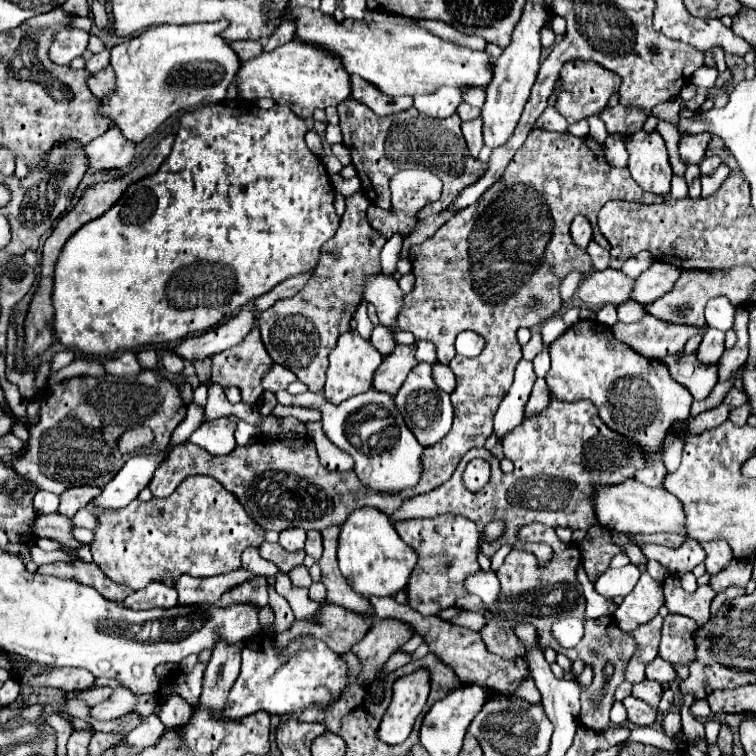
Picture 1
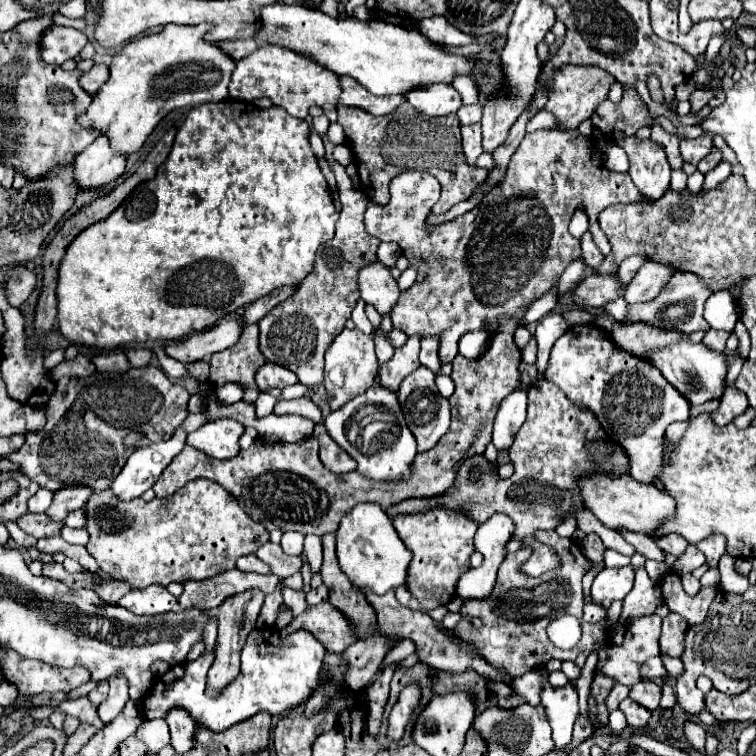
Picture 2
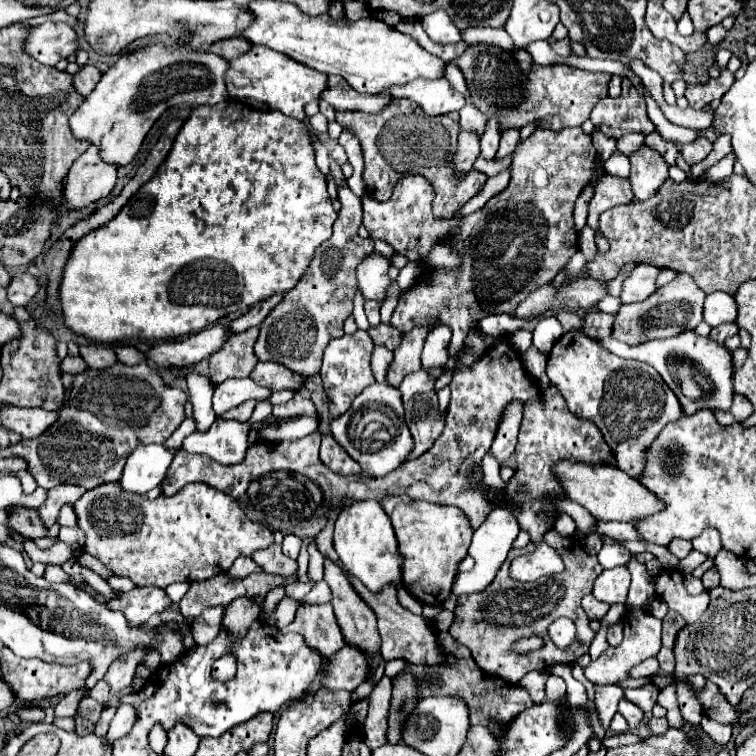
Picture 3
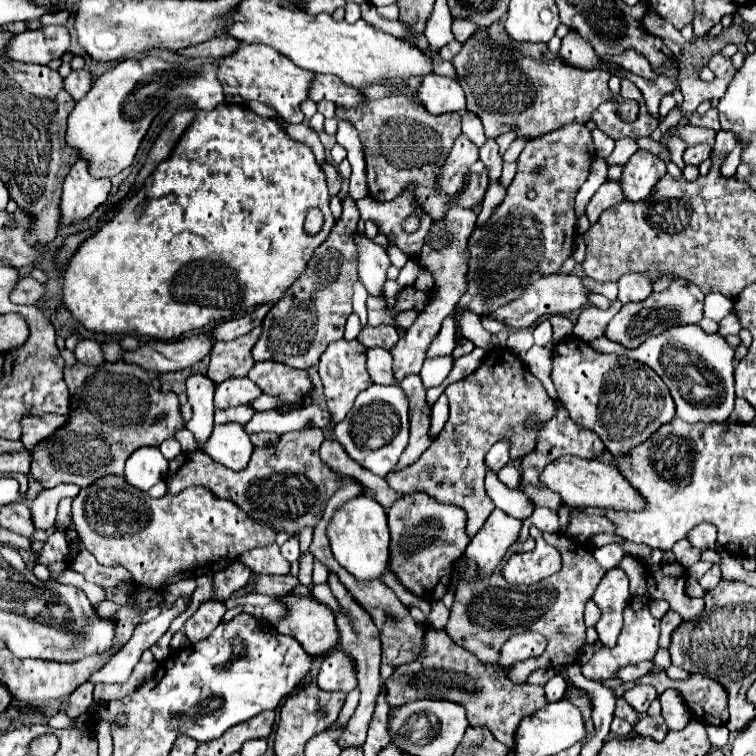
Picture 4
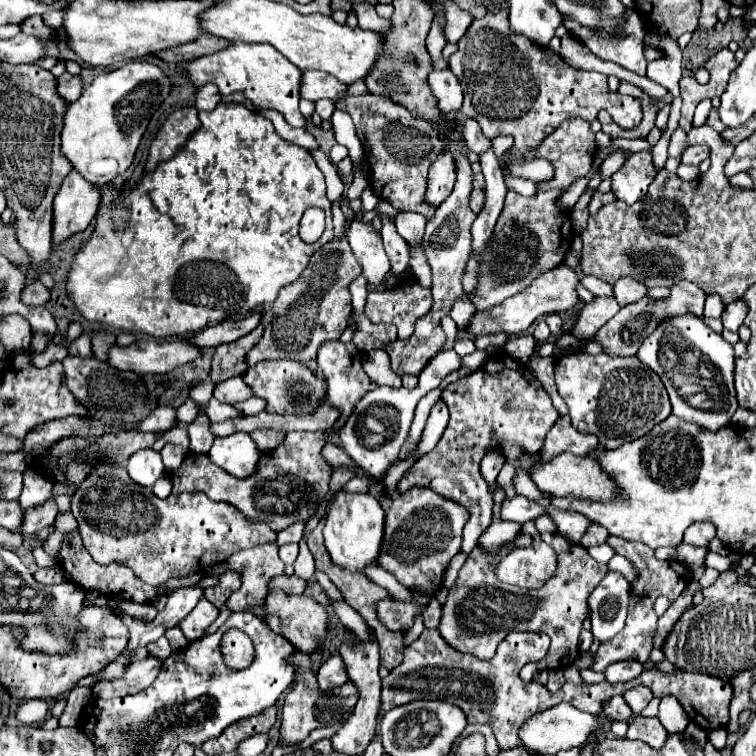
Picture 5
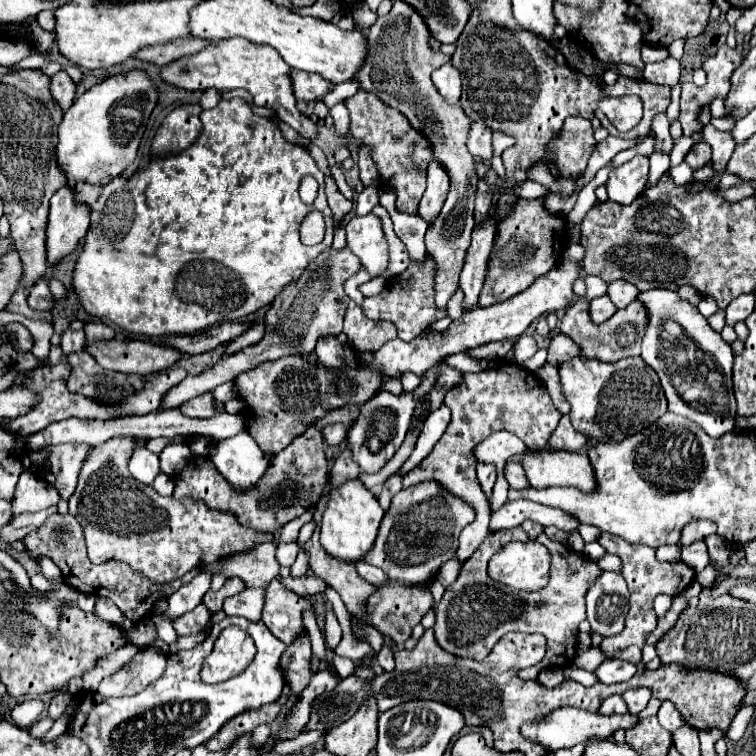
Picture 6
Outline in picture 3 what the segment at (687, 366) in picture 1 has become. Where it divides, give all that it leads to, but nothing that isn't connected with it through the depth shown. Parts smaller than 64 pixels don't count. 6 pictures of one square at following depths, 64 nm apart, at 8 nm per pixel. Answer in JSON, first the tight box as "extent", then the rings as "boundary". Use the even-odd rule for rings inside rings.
{"extent":[600,332,732,416],"boundary":[[[684,332],[676,338],[666,338],[666,340],[650,340],[646,344],[640,344],[640,346],[628,346],[626,342],[620,342],[616,338],[602,338],[600,340],[604,344],[604,348],[610,348],[610,352],[622,356],[622,358],[632,358],[632,360],[640,360],[640,362],[646,362],[646,364],[652,364],[658,374],[664,378],[664,382],[676,392],[684,412],[690,416],[702,408],[708,408],[708,410],[728,410],[728,404],[732,402],[732,356],[730,356],[730,350],[726,350],[724,344],[716,344],[714,340],[708,340],[708,338],[702,338],[702,336],[696,336],[694,332]],[[678,366],[692,366],[692,370],[696,374],[702,374],[706,376],[710,382],[712,382],[712,388],[710,392],[706,392],[704,398],[698,398],[698,400],[690,400],[682,394],[680,390],[680,382],[674,378],[674,372],[678,370]]]}

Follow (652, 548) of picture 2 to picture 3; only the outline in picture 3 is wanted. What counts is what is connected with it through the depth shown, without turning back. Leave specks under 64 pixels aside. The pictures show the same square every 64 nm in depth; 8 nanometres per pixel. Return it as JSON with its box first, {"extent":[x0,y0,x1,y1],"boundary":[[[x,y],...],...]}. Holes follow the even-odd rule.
{"extent":[598,522,646,542],"boundary":[[[598,522],[598,532],[612,536],[616,540],[626,540],[626,542],[646,542],[640,532],[636,528],[632,528],[632,524],[620,524],[620,522]]]}

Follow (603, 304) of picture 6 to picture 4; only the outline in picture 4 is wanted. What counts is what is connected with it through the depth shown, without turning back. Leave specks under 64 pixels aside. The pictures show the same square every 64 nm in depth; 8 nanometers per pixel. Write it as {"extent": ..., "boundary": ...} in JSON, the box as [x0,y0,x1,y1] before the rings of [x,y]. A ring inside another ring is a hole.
{"extent":[574,300,622,340],"boundary":[[[618,300],[612,302],[612,306],[608,310],[600,310],[596,306],[588,306],[580,312],[576,326],[574,326],[574,336],[580,336],[582,340],[596,340],[600,336],[606,334],[606,326],[608,322],[616,316],[616,312],[622,308],[622,304]]]}

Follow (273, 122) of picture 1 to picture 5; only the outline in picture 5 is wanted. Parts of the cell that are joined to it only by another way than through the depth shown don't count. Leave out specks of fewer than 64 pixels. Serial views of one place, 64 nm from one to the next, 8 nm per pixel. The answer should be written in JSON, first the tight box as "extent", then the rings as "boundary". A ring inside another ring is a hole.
{"extent":[66,102,334,338],"boundary":[[[220,102],[212,112],[200,112],[200,128],[190,134],[188,142],[176,152],[176,156],[168,162],[160,162],[156,170],[148,172],[134,190],[112,190],[108,186],[102,188],[102,204],[98,210],[98,220],[94,228],[94,236],[84,244],[84,248],[74,256],[72,268],[68,272],[66,280],[66,292],[68,298],[74,302],[74,306],[80,310],[80,314],[88,322],[100,322],[106,324],[112,332],[138,332],[138,334],[148,334],[154,338],[168,338],[168,336],[180,336],[188,332],[200,332],[214,322],[222,320],[238,320],[244,318],[250,310],[262,304],[274,304],[278,298],[278,292],[282,286],[294,282],[302,270],[308,266],[310,256],[326,242],[334,238],[332,230],[332,214],[330,214],[330,202],[326,198],[326,184],[324,184],[324,174],[318,170],[310,150],[300,148],[288,140],[284,140],[272,126],[270,120],[260,116],[258,112],[248,110],[242,104],[224,104]],[[318,206],[326,212],[326,230],[324,236],[314,242],[306,244],[298,236],[298,224],[306,208]]]}

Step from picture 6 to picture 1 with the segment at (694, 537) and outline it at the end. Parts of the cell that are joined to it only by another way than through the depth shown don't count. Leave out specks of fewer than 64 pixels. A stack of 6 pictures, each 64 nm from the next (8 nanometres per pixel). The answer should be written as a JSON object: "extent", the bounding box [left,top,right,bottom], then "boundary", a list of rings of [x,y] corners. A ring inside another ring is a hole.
{"extent":[700,540,734,574],"boundary":[[[714,540],[714,542],[704,542],[700,544],[706,552],[706,570],[708,574],[717,574],[734,560],[732,548],[724,540]]]}

